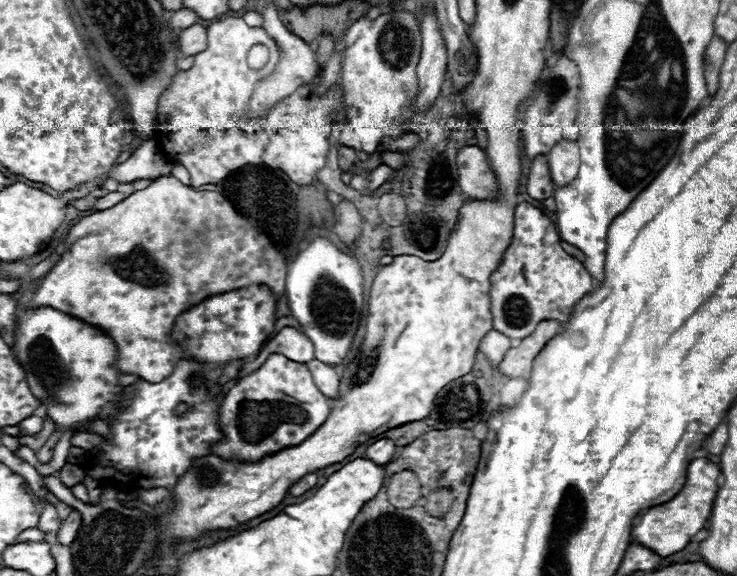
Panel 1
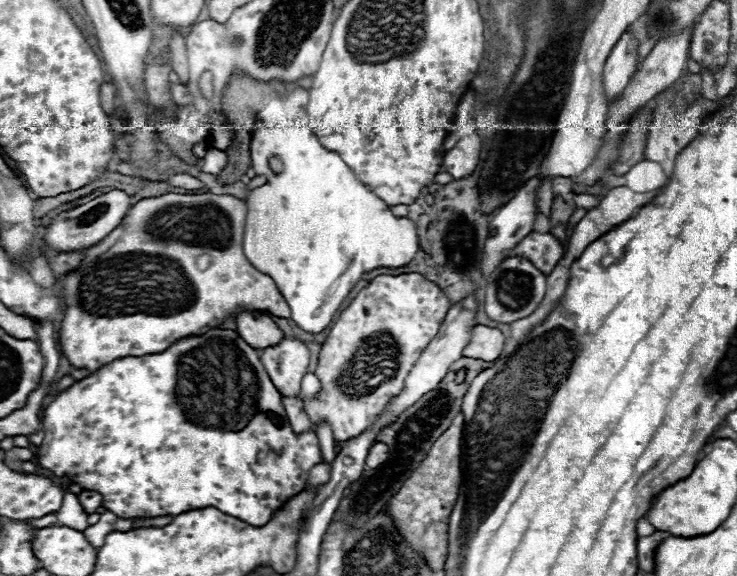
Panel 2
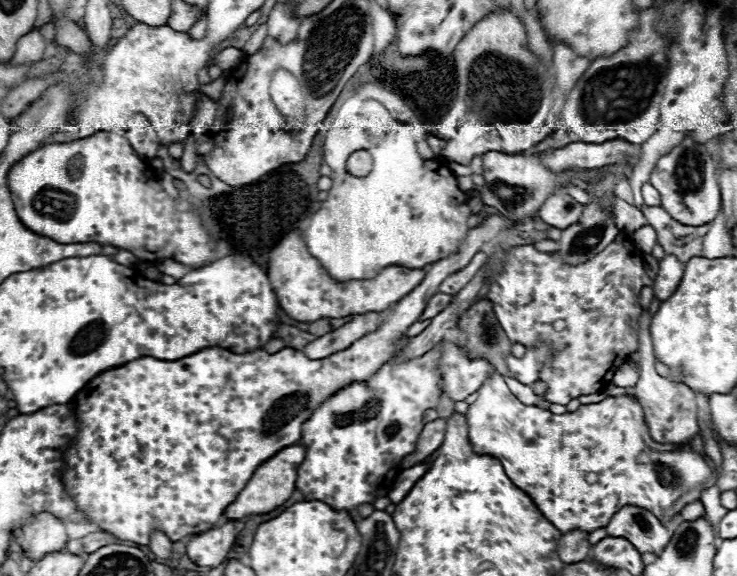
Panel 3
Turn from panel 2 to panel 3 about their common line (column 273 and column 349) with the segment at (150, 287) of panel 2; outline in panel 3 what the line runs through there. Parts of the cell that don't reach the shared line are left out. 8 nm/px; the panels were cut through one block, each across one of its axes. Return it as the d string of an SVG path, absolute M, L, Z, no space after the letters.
M292 230L282 240L274 244L268 254L268 278L270 284L284 304L284 312L298 322L316 322L320 318L342 318L352 314L380 312L390 304L404 298L414 286L418 286L426 274L424 268L404 268L404 266L388 266L382 268L372 280L348 280L338 282L332 280L320 262L310 256L308 248L304 248L304 240L300 240L302 230Z

